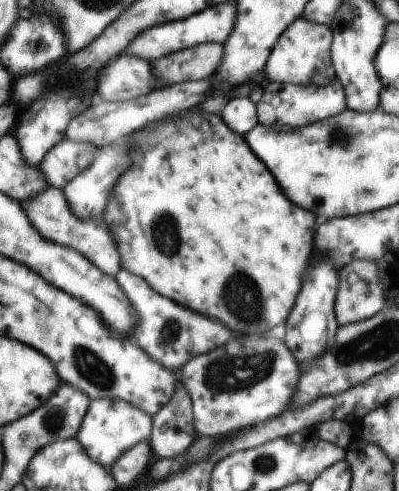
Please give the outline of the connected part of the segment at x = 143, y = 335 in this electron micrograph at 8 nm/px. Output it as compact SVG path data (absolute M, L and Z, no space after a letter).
M121 268L114 277L120 288L129 296L132 306L137 312L135 333L130 338L151 359L157 360L172 372L178 372L190 358L206 354L206 352L226 344L228 340L236 338L236 332L228 330L224 324L172 302L167 296L156 292L146 280L133 275L126 269Z

